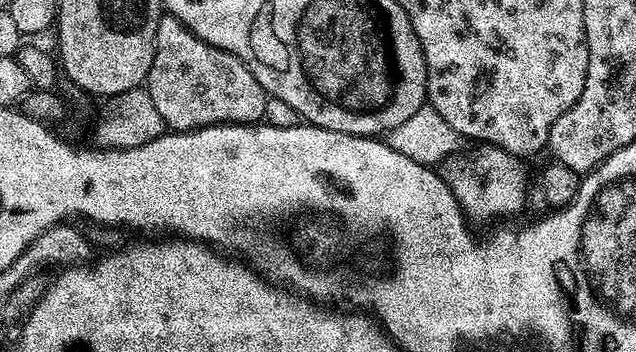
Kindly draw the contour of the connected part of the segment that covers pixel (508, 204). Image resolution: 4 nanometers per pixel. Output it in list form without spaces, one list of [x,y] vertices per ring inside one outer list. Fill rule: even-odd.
[[[477,144],[468,147],[465,153],[457,157],[448,157],[444,161],[442,178],[460,204],[465,218],[476,221],[492,221],[495,217],[512,217],[524,209],[524,200],[528,197],[528,181],[524,178],[524,169],[519,160],[497,145]]]

